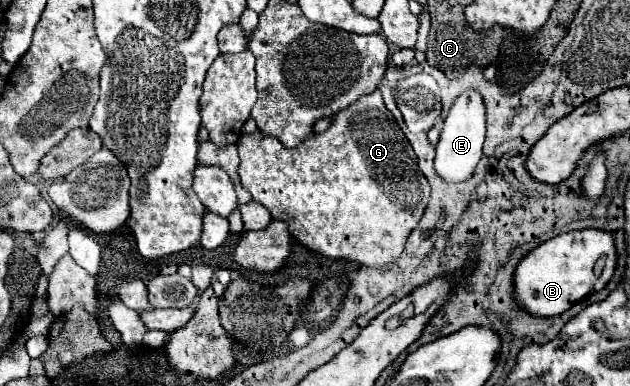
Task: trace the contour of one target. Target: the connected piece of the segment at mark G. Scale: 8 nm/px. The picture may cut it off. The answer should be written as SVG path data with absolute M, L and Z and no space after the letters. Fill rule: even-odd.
M378 89L336 113L328 131L316 133L294 149L286 149L278 139L264 137L256 131L254 135L242 135L238 139L238 153L240 183L252 193L254 201L268 207L278 221L288 223L292 219L288 225L290 235L308 249L332 259L350 259L368 267L394 263L404 251L406 239L418 225L430 199L428 179L422 175L408 139L386 109Z

